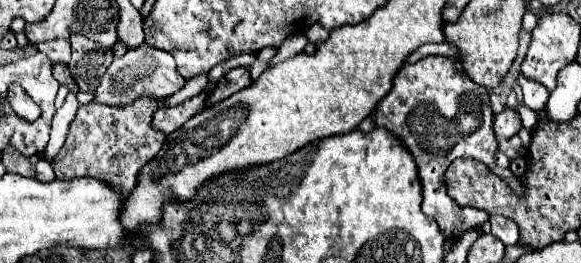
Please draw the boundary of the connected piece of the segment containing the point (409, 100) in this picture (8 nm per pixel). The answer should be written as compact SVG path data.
M429 55L413 65L403 65L403 69L399 69L393 81L393 89L381 99L373 113L375 125L395 133L415 157L419 179L423 185L423 213L437 221L447 241L459 239L465 231L477 229L489 219L485 211L461 207L449 195L445 195L443 175L451 161L455 161L457 157L471 157L485 163L495 175L507 181L517 197L525 197L523 181L517 179L509 169L501 169L495 163L499 145L493 131L493 111L489 99L477 99L481 95L485 97L485 89L477 87L477 83L461 75L459 67L453 65L453 59Z

